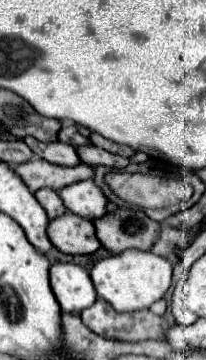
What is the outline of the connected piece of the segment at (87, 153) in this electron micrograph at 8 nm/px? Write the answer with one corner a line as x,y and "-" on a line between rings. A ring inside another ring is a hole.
86,145
86,147
76,147
76,153
80,157
82,163
86,165
106,165
106,167
112,167
112,169
124,169
130,161
126,157
120,157
120,155
112,155
100,147
94,147
94,145

